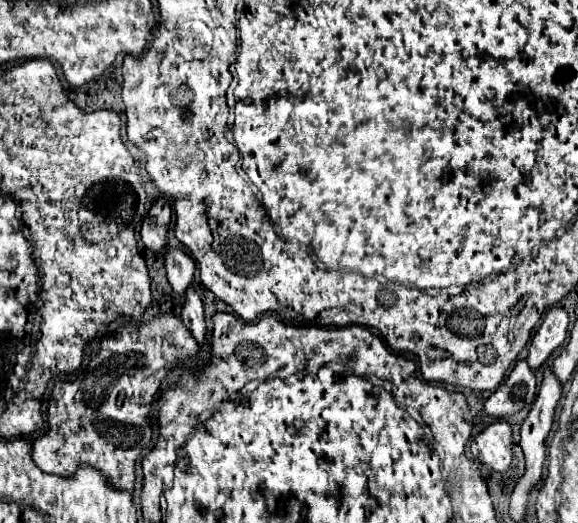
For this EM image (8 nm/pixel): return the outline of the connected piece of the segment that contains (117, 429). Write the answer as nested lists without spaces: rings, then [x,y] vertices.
[[[159,314],[151,318],[145,326],[123,326],[121,334],[107,334],[101,338],[99,348],[91,354],[91,360],[83,374],[73,382],[57,382],[49,406],[47,406],[47,424],[49,430],[33,442],[33,460],[35,464],[55,476],[73,476],[75,468],[91,464],[109,476],[111,484],[119,490],[131,492],[135,486],[135,462],[145,452],[153,440],[151,420],[153,420],[153,402],[159,392],[161,382],[167,372],[175,368],[181,360],[191,360],[197,354],[197,340],[191,336],[189,328],[175,318],[173,314]]]

